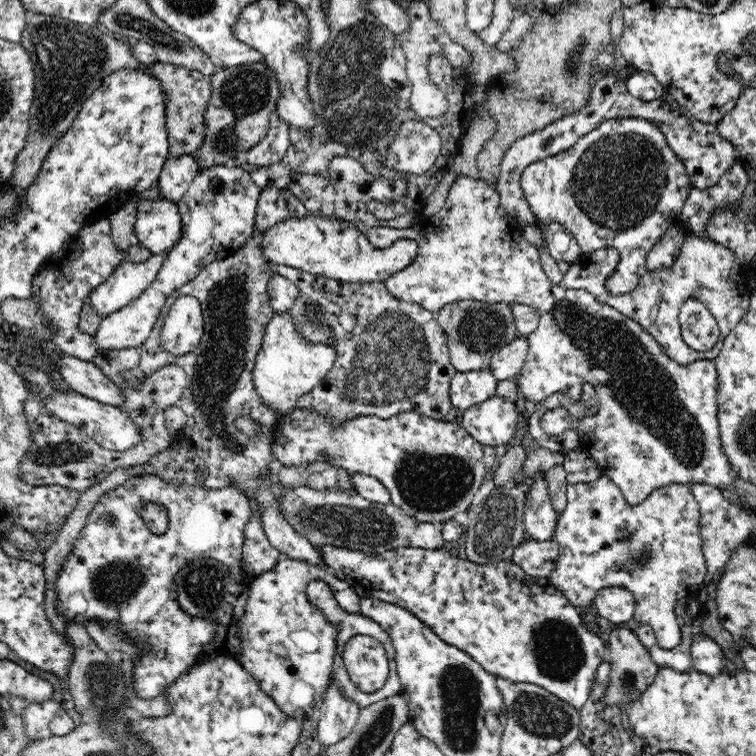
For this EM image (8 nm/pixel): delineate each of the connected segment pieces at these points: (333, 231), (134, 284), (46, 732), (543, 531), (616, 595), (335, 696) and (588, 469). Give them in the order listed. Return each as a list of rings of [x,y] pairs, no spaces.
[[[290,216],[276,222],[263,234],[262,250],[269,262],[306,271],[312,275],[334,278],[342,284],[347,282],[380,282],[392,274],[404,270],[418,256],[418,243],[402,239],[389,248],[379,250],[372,247],[365,234],[341,218],[314,216],[306,218]]]
[[[166,252],[152,255],[149,260],[142,263],[126,260],[105,281],[102,281],[99,287],[94,287],[88,298],[90,302],[84,309],[88,306],[95,314],[104,317],[131,304],[156,280],[166,260],[162,258],[163,253]]]
[[[8,696],[10,707],[25,723],[26,733],[31,740],[40,741],[52,736],[49,725],[59,712],[60,703],[54,699],[43,700],[41,703],[28,703],[20,697]]]
[[[536,473],[530,478],[531,485],[525,498],[524,524],[527,537],[543,541],[553,538],[559,514],[555,512],[544,474]]]
[[[622,587],[600,589],[591,603],[603,619],[603,623],[610,621],[620,626],[620,623],[634,618],[634,595]]]
[[[331,680],[317,708],[317,734],[320,745],[328,748],[350,736],[360,717],[360,710],[354,701],[342,697],[338,683]]]
[[[580,446],[565,453],[562,465],[570,484],[592,483],[603,475],[596,461]]]

